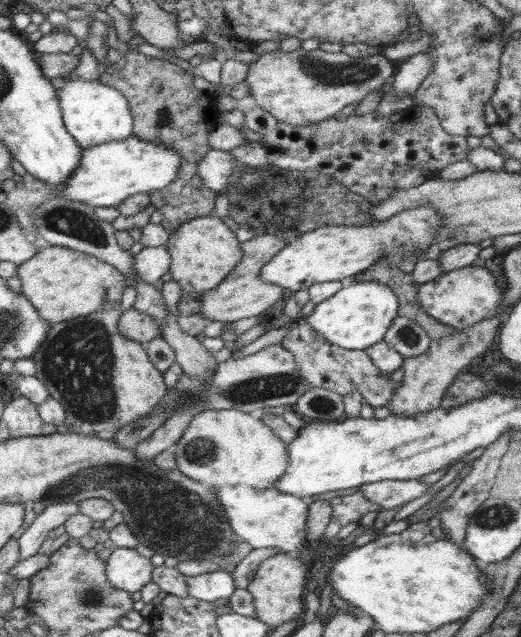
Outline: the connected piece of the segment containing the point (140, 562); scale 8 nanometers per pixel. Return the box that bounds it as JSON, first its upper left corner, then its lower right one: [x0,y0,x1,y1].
[106,548,153,593]

